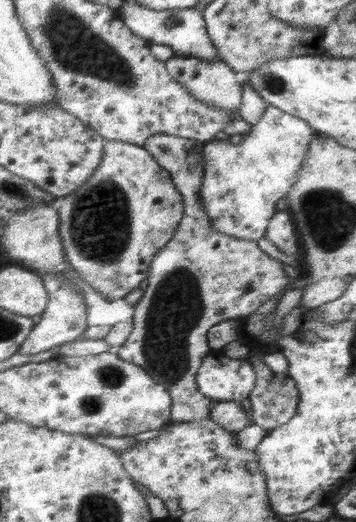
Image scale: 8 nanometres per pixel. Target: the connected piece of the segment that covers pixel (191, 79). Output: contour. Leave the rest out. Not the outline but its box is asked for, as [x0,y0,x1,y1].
[165,55,243,113]

